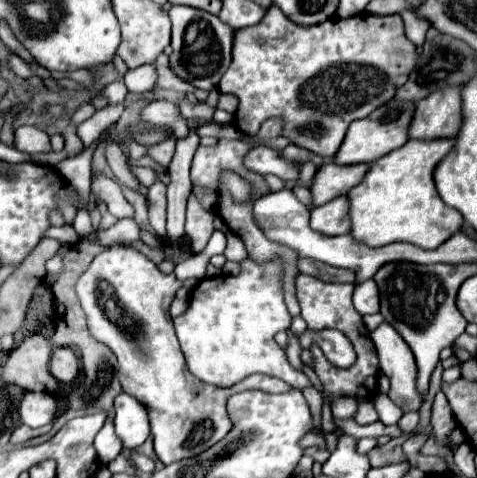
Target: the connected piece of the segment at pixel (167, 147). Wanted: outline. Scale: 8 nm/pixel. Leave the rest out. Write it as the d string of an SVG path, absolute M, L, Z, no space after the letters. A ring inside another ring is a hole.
M164 141L164 149L154 149L154 155L150 155L150 157L152 157L154 161L158 161L160 165L168 167L172 155L174 155L174 145L172 145L172 141Z

